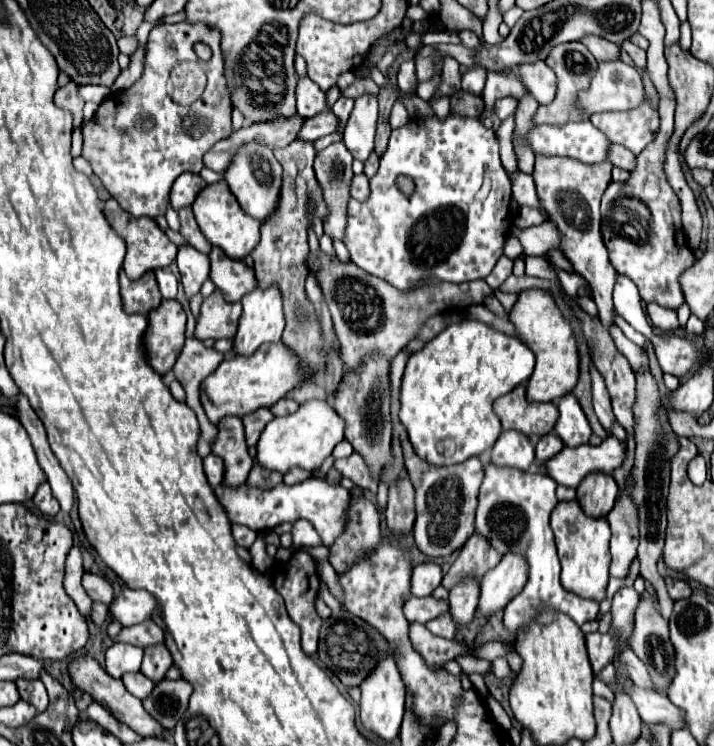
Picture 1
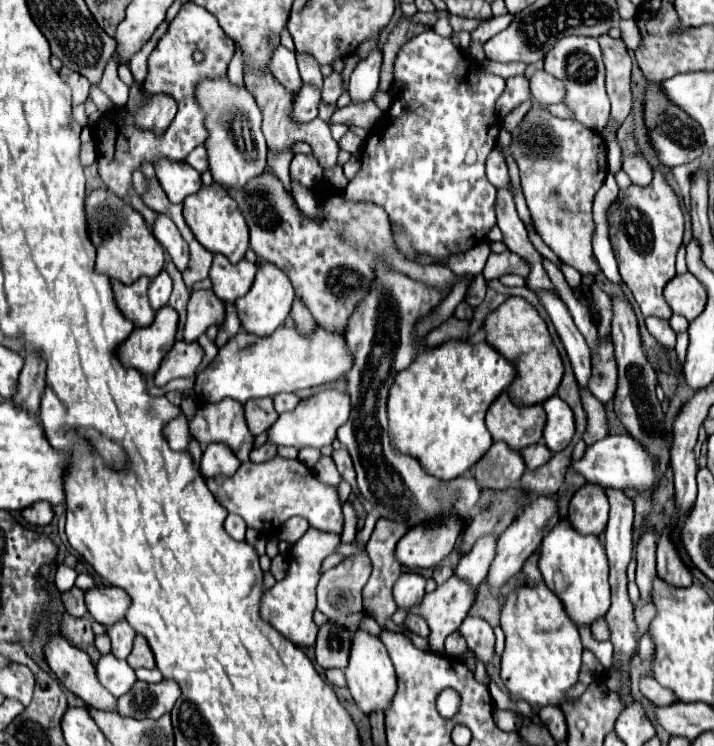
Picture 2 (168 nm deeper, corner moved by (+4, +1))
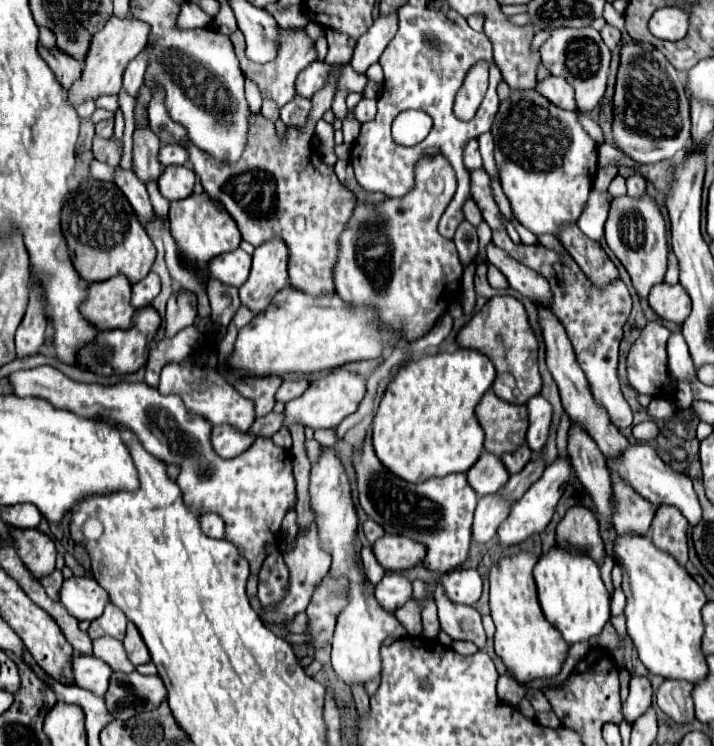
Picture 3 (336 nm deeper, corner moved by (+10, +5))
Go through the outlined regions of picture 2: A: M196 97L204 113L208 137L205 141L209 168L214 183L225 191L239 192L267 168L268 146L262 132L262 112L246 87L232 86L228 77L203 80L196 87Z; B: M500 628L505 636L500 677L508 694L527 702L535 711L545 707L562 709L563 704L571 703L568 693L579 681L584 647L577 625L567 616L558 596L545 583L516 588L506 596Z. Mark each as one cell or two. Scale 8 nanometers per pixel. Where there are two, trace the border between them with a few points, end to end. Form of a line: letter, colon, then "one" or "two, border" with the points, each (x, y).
A: one
B: one

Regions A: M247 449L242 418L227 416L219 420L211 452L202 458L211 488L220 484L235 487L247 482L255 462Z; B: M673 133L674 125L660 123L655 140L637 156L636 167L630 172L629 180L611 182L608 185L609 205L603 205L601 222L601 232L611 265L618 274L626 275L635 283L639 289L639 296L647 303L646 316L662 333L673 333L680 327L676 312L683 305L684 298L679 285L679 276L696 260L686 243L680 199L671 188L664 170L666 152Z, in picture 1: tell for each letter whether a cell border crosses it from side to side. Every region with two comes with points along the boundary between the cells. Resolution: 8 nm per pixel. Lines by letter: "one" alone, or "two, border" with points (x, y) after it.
A: two, border (211, 452), (216, 454), (224, 464), (222, 483)
B: two, border (647, 304), (653, 301), (676, 311)

